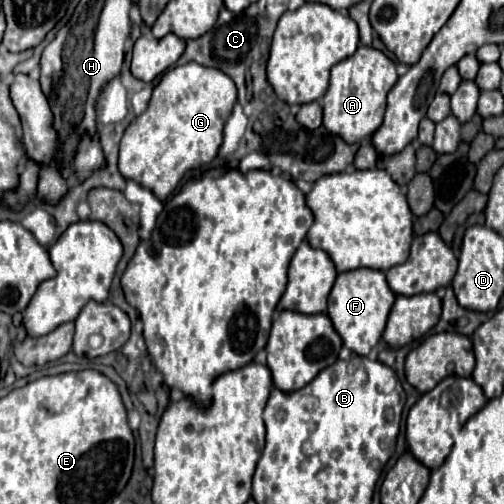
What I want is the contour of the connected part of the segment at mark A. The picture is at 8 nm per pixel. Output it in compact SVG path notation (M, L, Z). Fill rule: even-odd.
M360 45L354 55L342 59L332 67L330 87L320 99L324 107L324 127L338 133L346 143L358 143L370 137L382 123L386 109L386 95L398 81L394 61L374 47Z

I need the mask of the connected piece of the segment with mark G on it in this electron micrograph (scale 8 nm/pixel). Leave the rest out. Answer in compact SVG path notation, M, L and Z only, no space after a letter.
M194 61L168 69L162 75L160 83L154 87L148 109L128 125L122 137L118 169L122 169L122 175L126 179L134 179L142 187L148 187L160 201L166 201L186 171L210 163L218 155L218 149L224 139L222 129L232 113L234 103L236 103L236 85L220 69L204 67Z

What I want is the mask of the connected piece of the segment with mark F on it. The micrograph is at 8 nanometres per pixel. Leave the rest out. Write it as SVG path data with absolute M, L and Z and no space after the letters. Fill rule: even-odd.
M366 267L346 271L336 277L336 283L330 291L328 317L332 319L336 331L340 333L340 337L348 349L352 349L358 355L368 355L384 333L386 319L388 319L394 299L396 299L396 295L388 287L386 275L382 271L366 269Z

